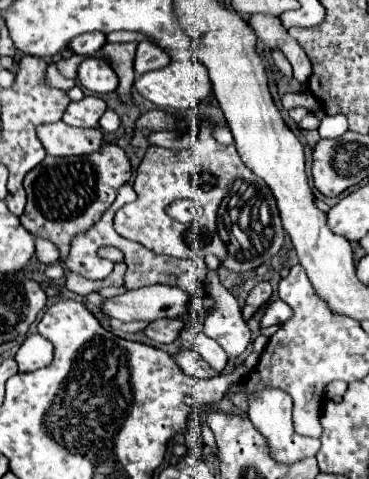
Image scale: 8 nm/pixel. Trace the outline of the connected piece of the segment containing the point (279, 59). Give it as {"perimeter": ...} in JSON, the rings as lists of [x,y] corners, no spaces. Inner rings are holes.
{"perimeter":[[[271,50],[271,56],[273,56],[275,66],[277,66],[287,78],[291,78],[291,76],[293,76],[293,70],[291,70],[291,64],[289,64],[289,60],[285,58],[285,54],[281,54],[279,50]]]}

